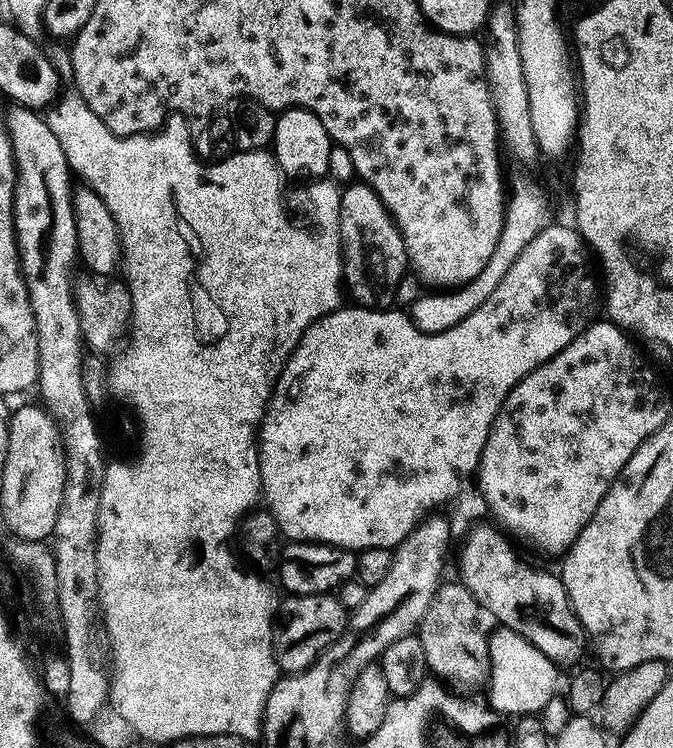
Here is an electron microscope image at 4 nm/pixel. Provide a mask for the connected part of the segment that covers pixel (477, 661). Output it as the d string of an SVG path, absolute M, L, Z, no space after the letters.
M443 583L431 603L430 610L418 629L426 653L429 671L460 694L476 694L489 685L492 676L490 639L482 630L480 603L463 583Z

